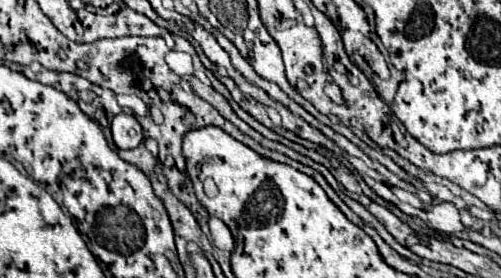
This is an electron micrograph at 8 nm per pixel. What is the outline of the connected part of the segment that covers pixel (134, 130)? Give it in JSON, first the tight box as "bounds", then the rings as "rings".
{"bounds":[111,114,141,150],"rings":[[[117,114],[111,122],[111,134],[115,146],[121,150],[137,148],[141,142],[141,126],[131,114]]]}

